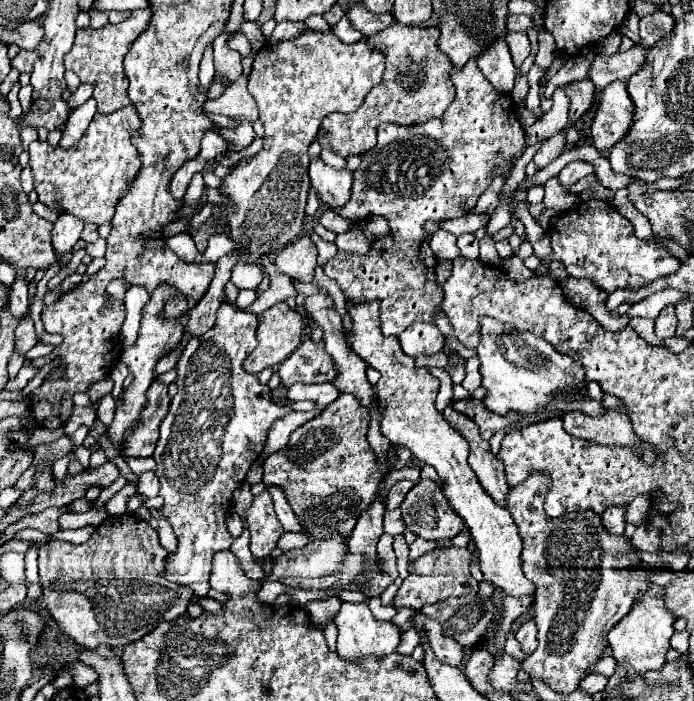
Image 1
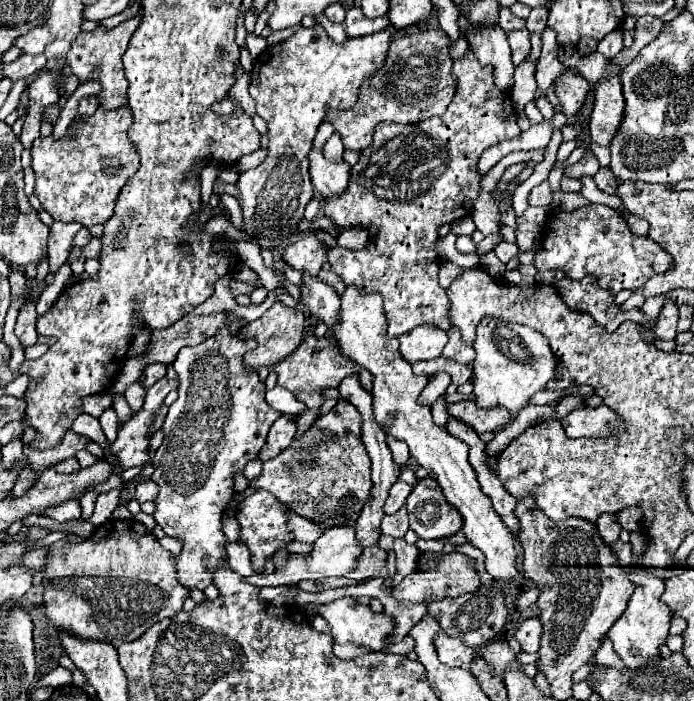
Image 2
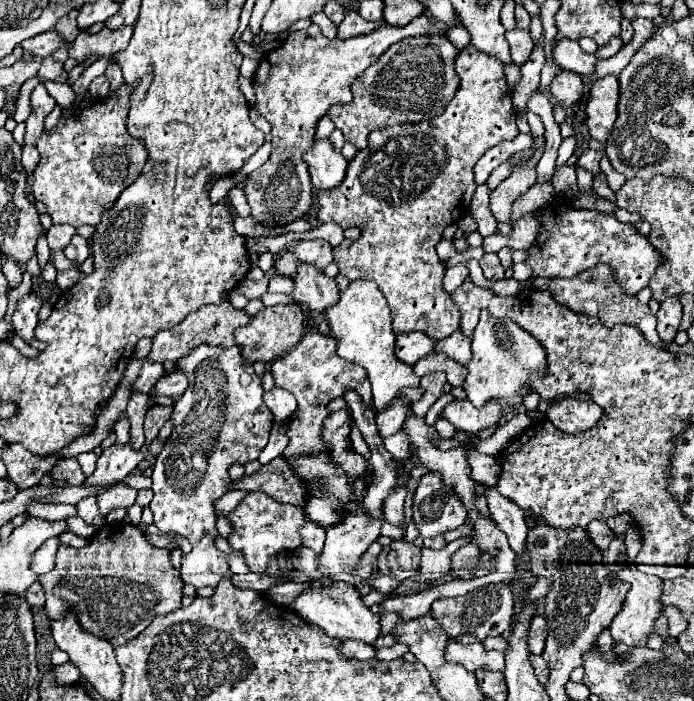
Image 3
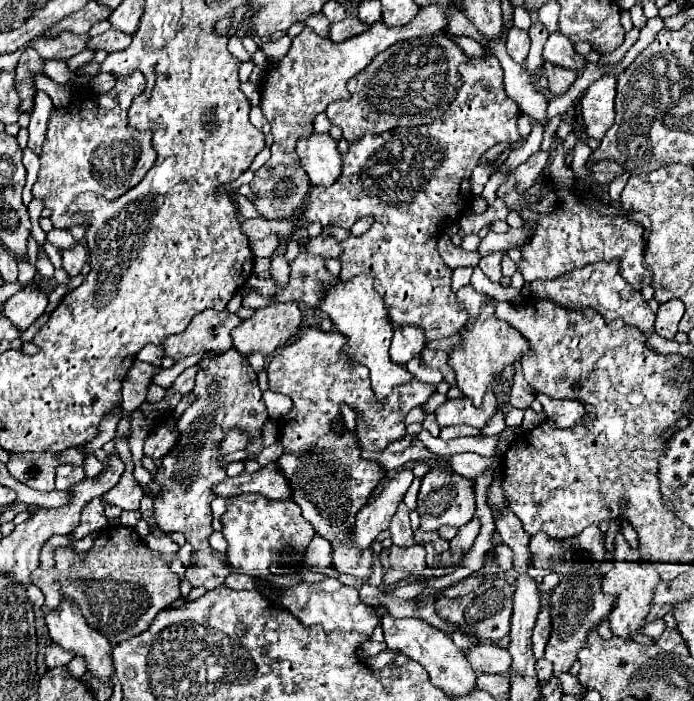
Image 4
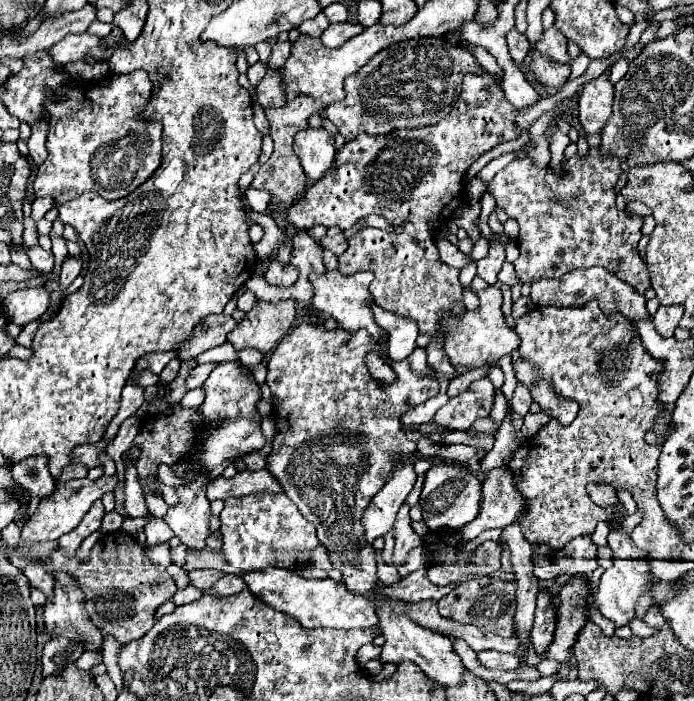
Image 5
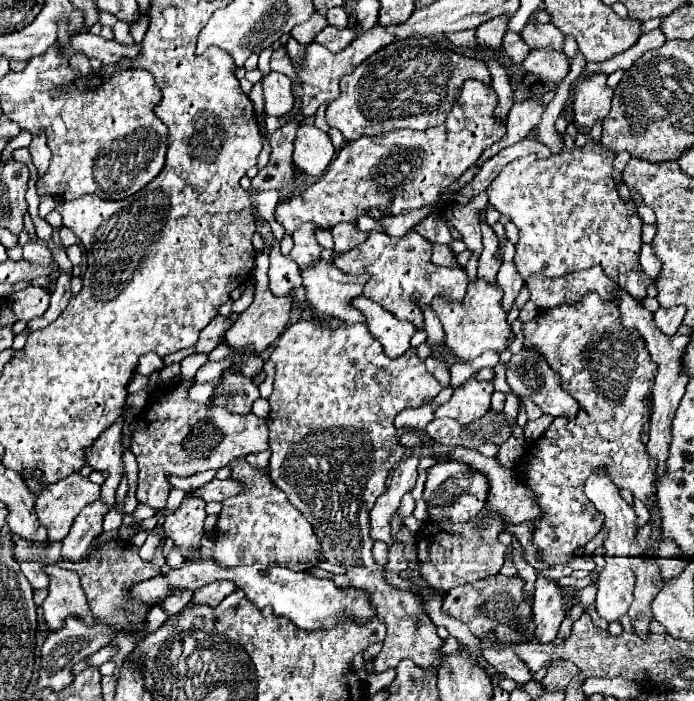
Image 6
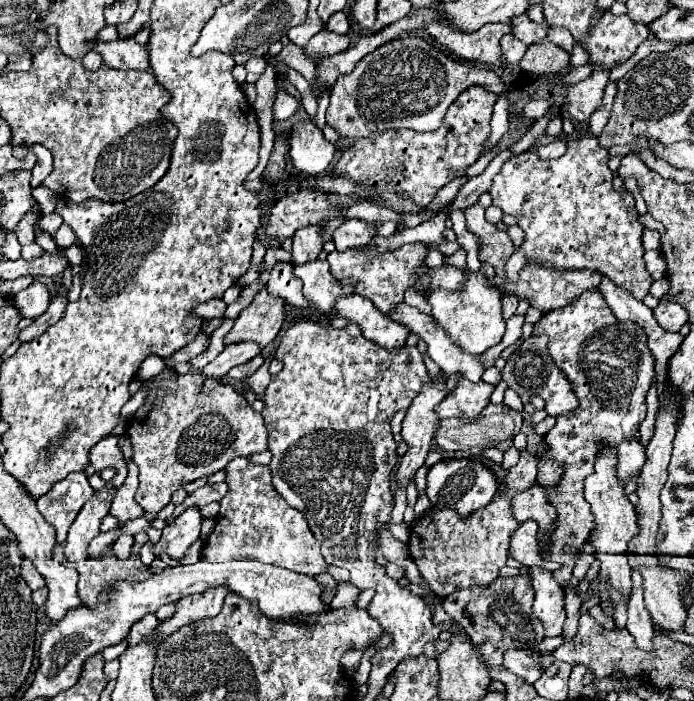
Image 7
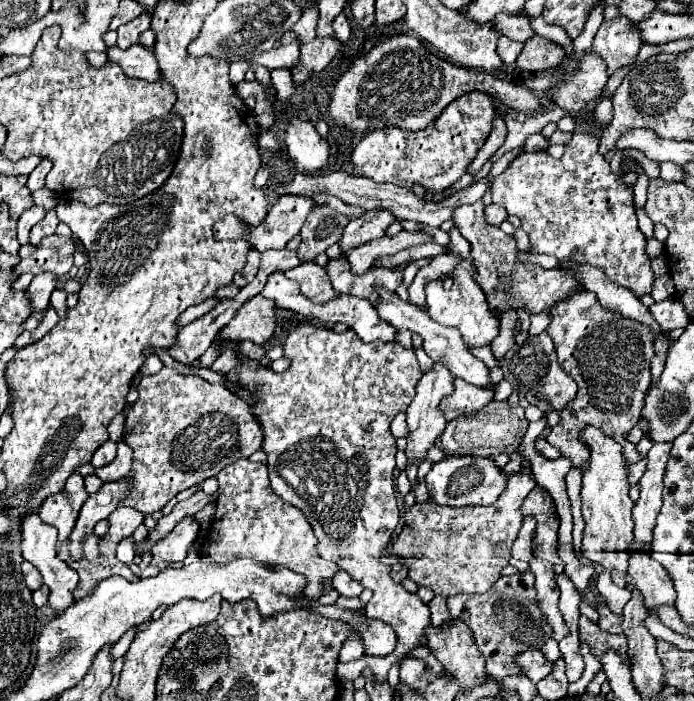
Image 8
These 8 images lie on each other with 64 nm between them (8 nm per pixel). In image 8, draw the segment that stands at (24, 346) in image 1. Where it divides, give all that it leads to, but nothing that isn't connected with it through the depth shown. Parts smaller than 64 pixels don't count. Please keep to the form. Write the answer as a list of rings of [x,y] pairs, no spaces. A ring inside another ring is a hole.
[[[38,274],[26,288],[26,296],[30,298],[32,314],[40,314],[50,306],[50,294],[56,288],[56,276],[54,274]]]

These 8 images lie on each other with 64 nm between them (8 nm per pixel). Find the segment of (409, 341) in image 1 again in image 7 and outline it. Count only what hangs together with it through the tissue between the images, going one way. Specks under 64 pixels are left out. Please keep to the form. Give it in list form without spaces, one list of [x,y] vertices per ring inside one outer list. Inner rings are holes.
[[[352,294],[336,300],[332,314],[360,324],[364,336],[372,342],[378,342],[386,350],[398,350],[406,346],[406,340],[410,336],[408,328],[396,324],[396,320],[376,310],[374,302],[360,294]]]

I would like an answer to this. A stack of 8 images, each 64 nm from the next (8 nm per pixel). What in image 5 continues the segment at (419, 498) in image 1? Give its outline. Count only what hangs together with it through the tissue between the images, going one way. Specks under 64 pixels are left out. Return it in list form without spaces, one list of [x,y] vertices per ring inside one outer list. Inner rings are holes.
[[[438,464],[426,472],[424,488],[420,494],[420,506],[422,506],[424,524],[430,530],[438,530],[438,528],[458,530],[466,526],[478,516],[480,502],[482,502],[482,482],[474,474],[464,472],[462,468],[452,464]]]

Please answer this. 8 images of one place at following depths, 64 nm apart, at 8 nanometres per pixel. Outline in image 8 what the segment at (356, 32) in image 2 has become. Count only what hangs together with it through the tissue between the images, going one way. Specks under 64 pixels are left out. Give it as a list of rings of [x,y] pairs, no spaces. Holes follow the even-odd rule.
[[[326,36],[326,38],[314,38],[312,42],[300,46],[300,62],[290,70],[294,84],[302,86],[304,82],[308,82],[312,72],[322,72],[332,58],[342,50],[344,42],[334,38],[334,36]]]

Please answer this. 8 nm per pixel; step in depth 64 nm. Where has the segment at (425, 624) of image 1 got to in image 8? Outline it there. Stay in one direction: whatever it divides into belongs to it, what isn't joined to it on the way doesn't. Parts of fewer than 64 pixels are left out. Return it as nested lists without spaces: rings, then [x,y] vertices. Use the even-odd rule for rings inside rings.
[[[526,650],[520,652],[520,656],[516,656],[516,666],[520,668],[520,672],[524,676],[530,678],[530,682],[540,682],[544,676],[548,676],[548,672],[552,670],[552,664],[542,656],[540,650]]]

